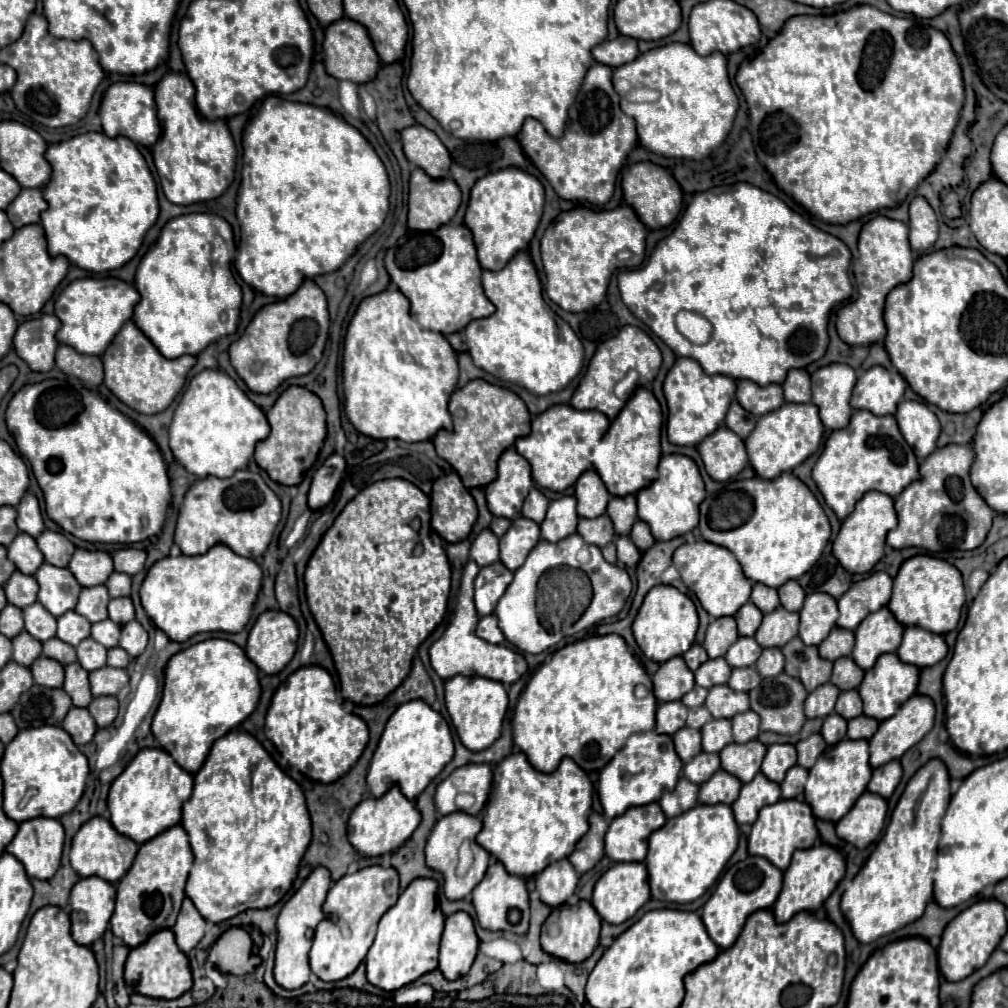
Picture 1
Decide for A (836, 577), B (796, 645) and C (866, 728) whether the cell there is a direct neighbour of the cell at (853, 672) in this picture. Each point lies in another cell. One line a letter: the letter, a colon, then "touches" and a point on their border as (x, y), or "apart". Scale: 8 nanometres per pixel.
A: apart
B: touches (831, 672)
C: apart

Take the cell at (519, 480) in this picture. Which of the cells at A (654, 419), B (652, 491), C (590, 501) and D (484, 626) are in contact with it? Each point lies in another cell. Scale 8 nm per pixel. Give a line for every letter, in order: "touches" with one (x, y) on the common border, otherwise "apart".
A: apart
B: apart
C: apart
D: apart

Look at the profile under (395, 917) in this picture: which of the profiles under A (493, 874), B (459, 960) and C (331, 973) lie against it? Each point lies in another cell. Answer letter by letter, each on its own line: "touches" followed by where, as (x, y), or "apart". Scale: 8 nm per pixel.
A: apart
B: touches (439, 942)
C: touches (377, 924)

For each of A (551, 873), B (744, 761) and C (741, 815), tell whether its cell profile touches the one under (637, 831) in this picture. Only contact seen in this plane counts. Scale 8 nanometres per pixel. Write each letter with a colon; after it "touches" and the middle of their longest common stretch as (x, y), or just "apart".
A: apart
B: apart
C: apart

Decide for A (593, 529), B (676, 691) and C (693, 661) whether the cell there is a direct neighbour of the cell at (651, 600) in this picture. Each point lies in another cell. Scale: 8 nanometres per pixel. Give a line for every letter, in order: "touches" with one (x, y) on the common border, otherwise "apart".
A: apart
B: touches (669, 659)
C: touches (688, 649)

